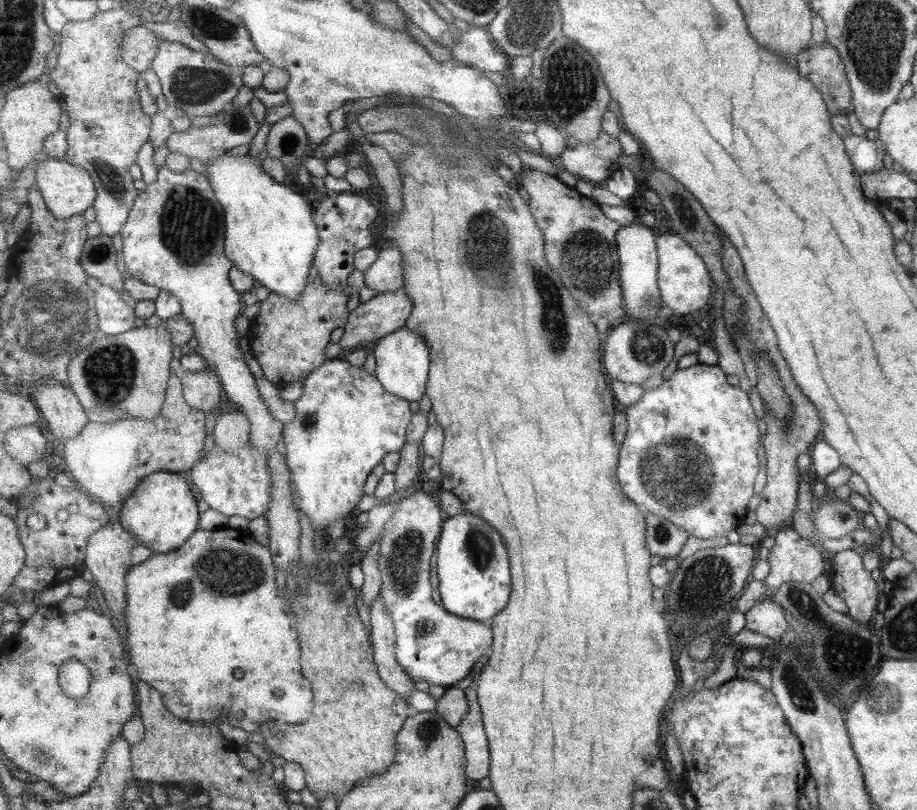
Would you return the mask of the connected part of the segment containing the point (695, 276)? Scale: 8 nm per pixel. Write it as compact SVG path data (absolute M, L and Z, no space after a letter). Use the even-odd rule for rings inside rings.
M666 232L657 237L657 257L660 268L657 268L657 284L665 304L674 314L687 315L701 310L711 300L711 278L705 270L703 258L689 246L688 241L681 240L673 232Z

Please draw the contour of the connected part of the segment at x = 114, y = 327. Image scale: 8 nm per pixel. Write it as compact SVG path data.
M108 285L95 292L100 335L119 336L136 328L136 310L121 298L120 292Z

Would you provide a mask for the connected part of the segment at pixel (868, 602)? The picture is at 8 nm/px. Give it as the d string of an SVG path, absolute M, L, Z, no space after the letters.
M841 550L831 557L831 587L847 605L847 616L859 623L873 616L877 584L865 572L860 552Z

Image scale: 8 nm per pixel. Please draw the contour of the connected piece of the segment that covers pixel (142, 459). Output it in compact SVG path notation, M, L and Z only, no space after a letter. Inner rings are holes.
M175 373L169 379L167 400L164 410L157 420L143 420L142 418L129 418L118 420L116 424L90 422L79 436L63 441L63 456L61 458L66 469L76 479L78 487L87 490L91 495L108 506L122 504L136 491L144 479L156 472L182 473L192 471L193 467L205 448L205 412L197 410L188 404L184 396L184 384L181 373Z

